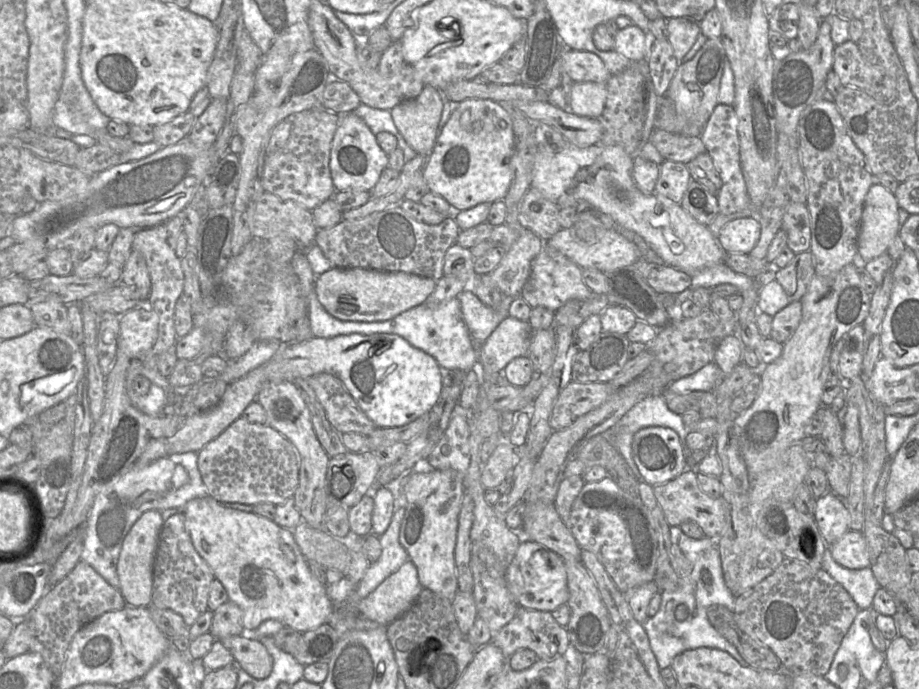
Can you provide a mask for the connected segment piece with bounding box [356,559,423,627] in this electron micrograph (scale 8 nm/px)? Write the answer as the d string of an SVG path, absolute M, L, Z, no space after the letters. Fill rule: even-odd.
M409 559L357 604L356 613L386 627L410 608L422 589L417 568Z

